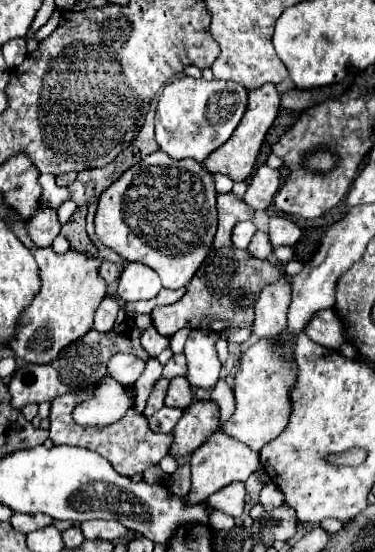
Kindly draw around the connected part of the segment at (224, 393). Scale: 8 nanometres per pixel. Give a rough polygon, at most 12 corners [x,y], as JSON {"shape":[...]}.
{"shape":[[226,381],[216,383],[212,401],[220,407],[220,425],[234,411],[234,395]]}

